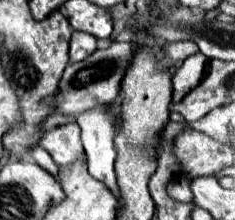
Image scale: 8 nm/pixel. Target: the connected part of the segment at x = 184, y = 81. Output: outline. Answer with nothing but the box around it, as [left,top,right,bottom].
[173,52,207,102]

